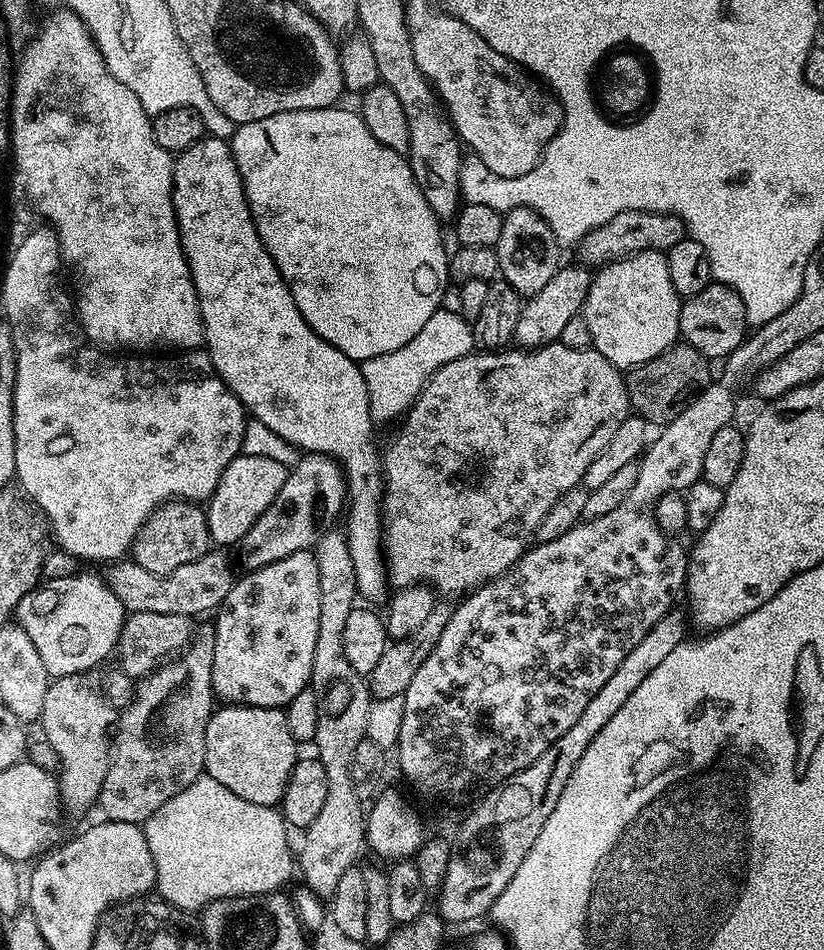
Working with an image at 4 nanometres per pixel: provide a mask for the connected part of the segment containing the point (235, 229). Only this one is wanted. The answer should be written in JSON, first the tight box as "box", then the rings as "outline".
{"box":[172,135,390,606],"outline":[[[205,135],[204,139],[194,142],[194,146],[175,157],[172,201],[182,250],[188,259],[198,294],[204,323],[204,344],[214,370],[240,399],[251,419],[262,422],[262,426],[270,426],[278,438],[299,448],[301,453],[330,456],[342,465],[346,496],[350,501],[348,515],[352,525],[346,528],[346,535],[350,559],[354,561],[356,591],[361,601],[372,606],[383,605],[390,596],[379,528],[384,503],[384,469],[381,453],[378,448],[376,452],[376,444],[372,441],[374,421],[370,414],[366,378],[360,364],[342,354],[342,350],[330,346],[330,342],[326,342],[308,325],[306,318],[302,318],[274,258],[270,258],[266,246],[262,246],[262,238],[258,238],[229,141]]]}

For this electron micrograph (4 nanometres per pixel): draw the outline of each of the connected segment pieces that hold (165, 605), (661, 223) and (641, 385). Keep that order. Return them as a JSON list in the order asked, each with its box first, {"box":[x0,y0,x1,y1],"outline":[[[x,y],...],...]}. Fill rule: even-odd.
[{"box":[104,550,234,618],"outline":[[[210,550],[202,558],[178,566],[168,575],[154,575],[136,561],[122,558],[108,566],[110,568],[105,571],[104,577],[127,613],[182,614],[196,618],[198,614],[219,609],[232,589],[234,575],[227,558],[220,552],[223,551]]]},{"box":[578,210,686,270],"outline":[[[626,210],[622,214],[614,214],[610,222],[590,230],[580,239],[578,251],[580,251],[581,265],[592,270],[599,270],[605,264],[613,264],[619,260],[625,260],[627,256],[633,256],[639,252],[667,253],[678,242],[686,239],[684,223],[665,212],[647,212],[646,210]]]},{"box":[627,342,714,426],"outline":[[[677,342],[658,358],[650,358],[650,362],[639,364],[627,373],[628,402],[635,415],[643,416],[652,426],[668,424],[684,409],[686,401],[693,400],[699,392],[713,383],[714,372],[711,372],[710,361],[689,344]],[[684,392],[684,397],[680,397]]]}]

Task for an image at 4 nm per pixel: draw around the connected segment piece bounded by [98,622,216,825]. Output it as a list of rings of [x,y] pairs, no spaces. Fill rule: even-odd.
[[[208,622],[195,629],[191,644],[179,653],[178,658],[173,658],[160,667],[155,668],[148,676],[143,677],[135,685],[134,695],[130,703],[119,713],[118,719],[114,725],[114,743],[112,744],[112,760],[108,763],[106,770],[106,778],[102,782],[102,790],[98,801],[98,808],[104,811],[103,815],[110,820],[118,822],[130,822],[131,824],[143,825],[144,821],[150,818],[150,814],[154,814],[154,810],[158,810],[158,806],[162,806],[166,802],[170,802],[170,798],[174,798],[174,794],[182,794],[182,790],[186,790],[186,786],[190,786],[190,782],[194,782],[204,772],[204,751],[206,750],[206,726],[210,722],[214,711],[214,697],[212,695],[212,671],[214,670],[214,642],[216,641],[216,625]]]

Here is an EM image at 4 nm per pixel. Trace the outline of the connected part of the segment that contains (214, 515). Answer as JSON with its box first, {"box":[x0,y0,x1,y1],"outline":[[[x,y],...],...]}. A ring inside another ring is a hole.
{"box":[206,454,290,545],"outline":[[[243,454],[235,456],[222,470],[222,478],[218,478],[218,486],[214,494],[206,501],[206,515],[208,517],[208,539],[213,545],[239,545],[240,539],[252,527],[258,518],[278,498],[278,490],[282,490],[282,482],[286,482],[290,468],[282,462],[274,462],[274,458],[254,458]]]}

